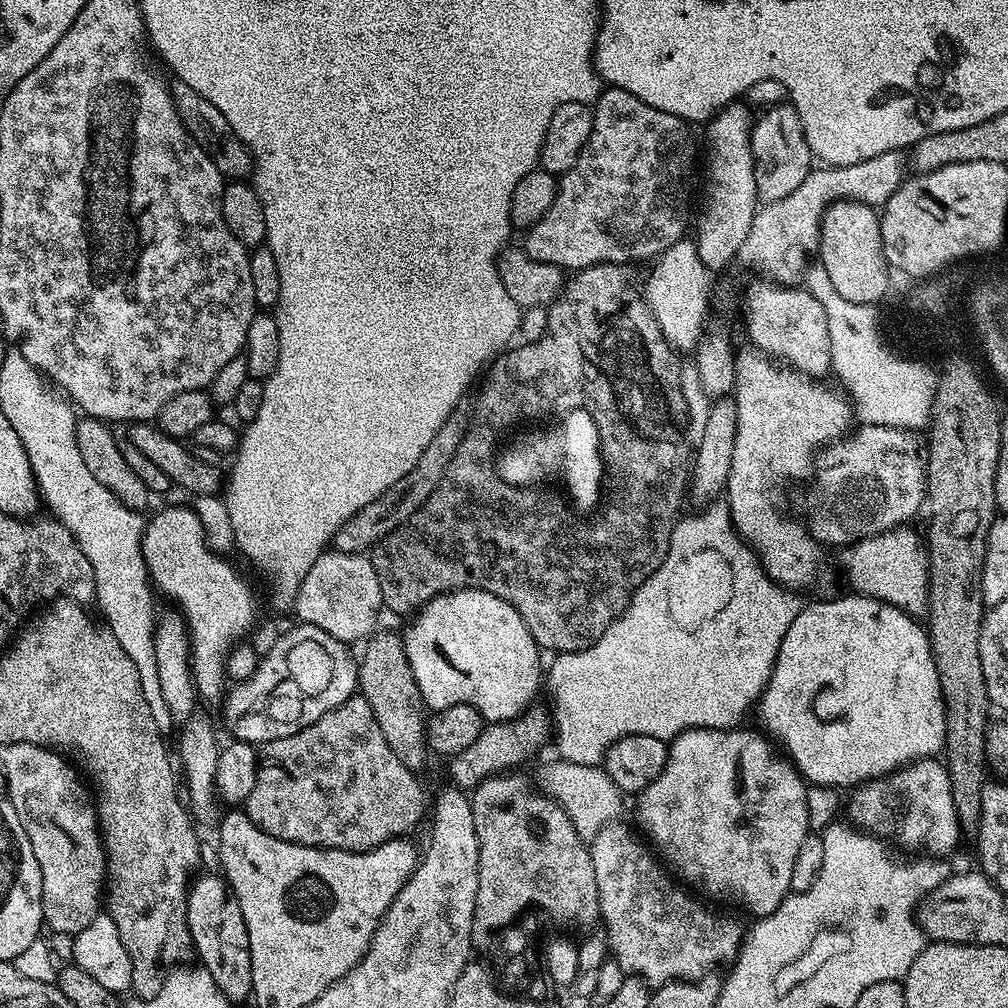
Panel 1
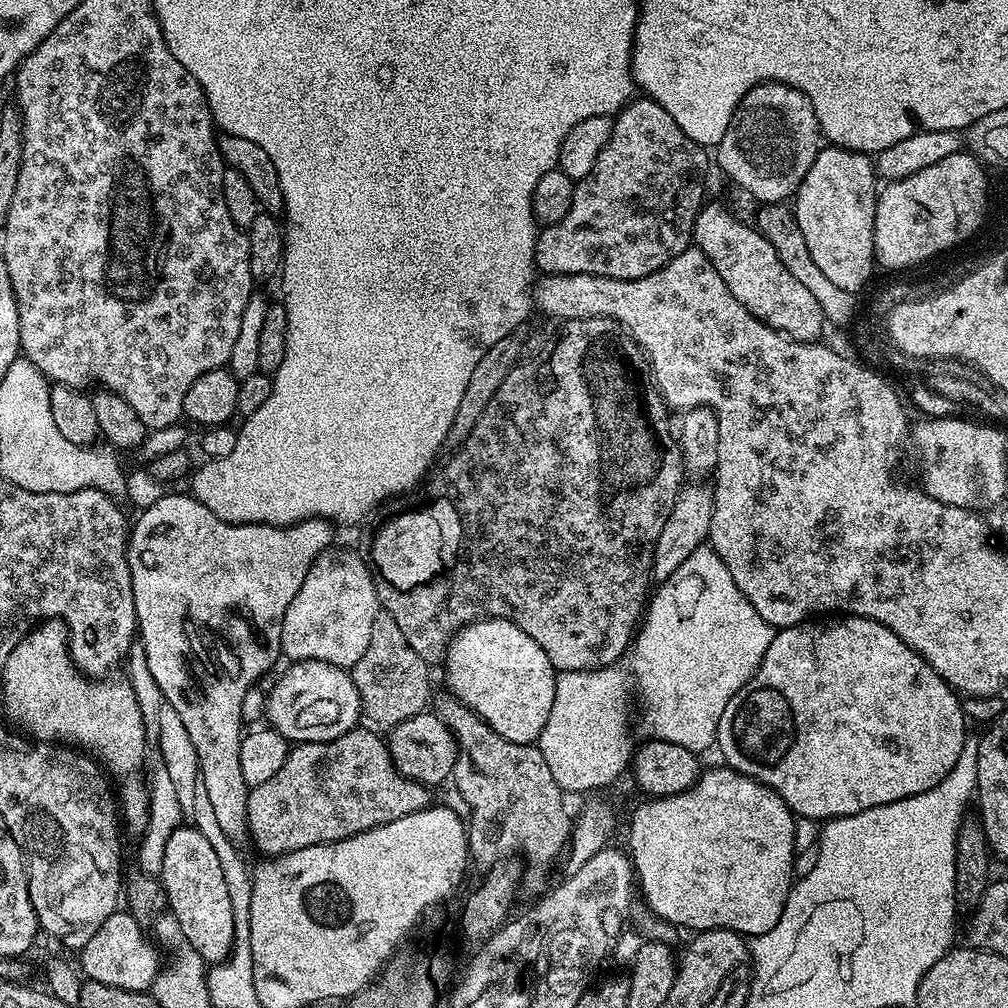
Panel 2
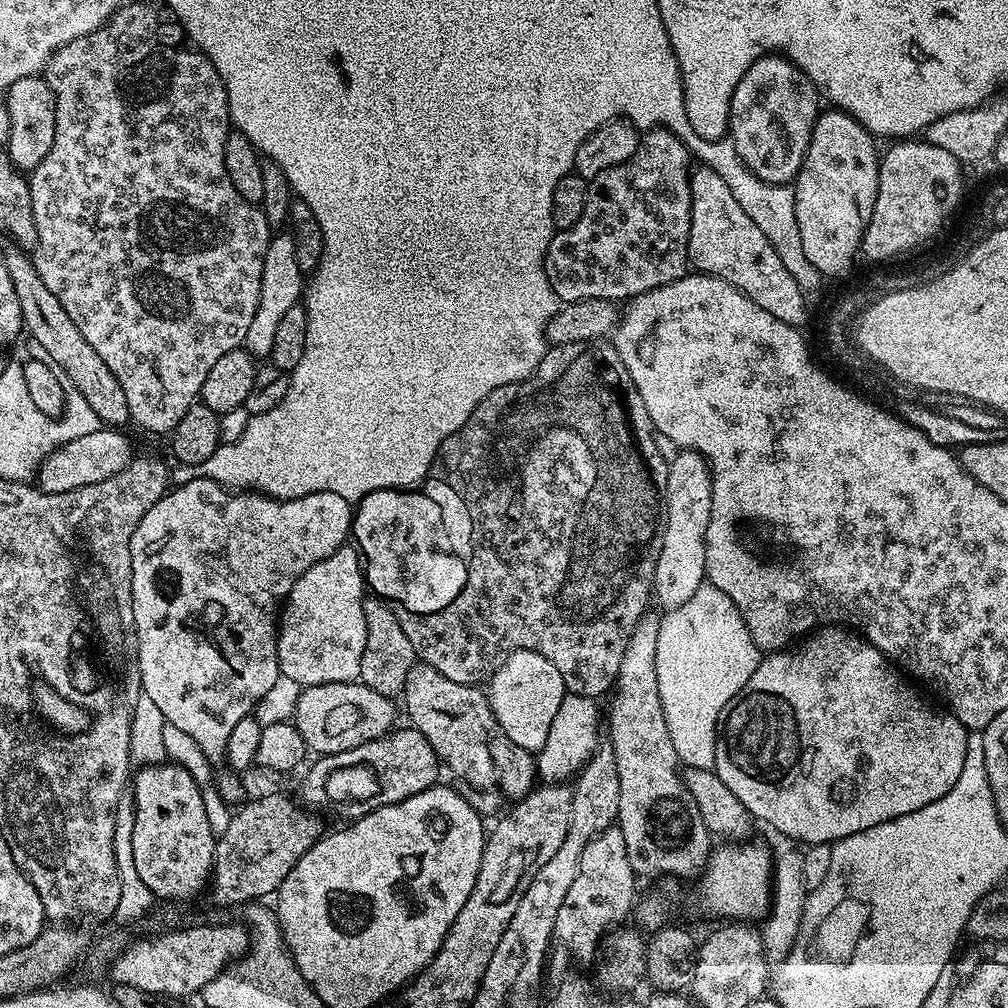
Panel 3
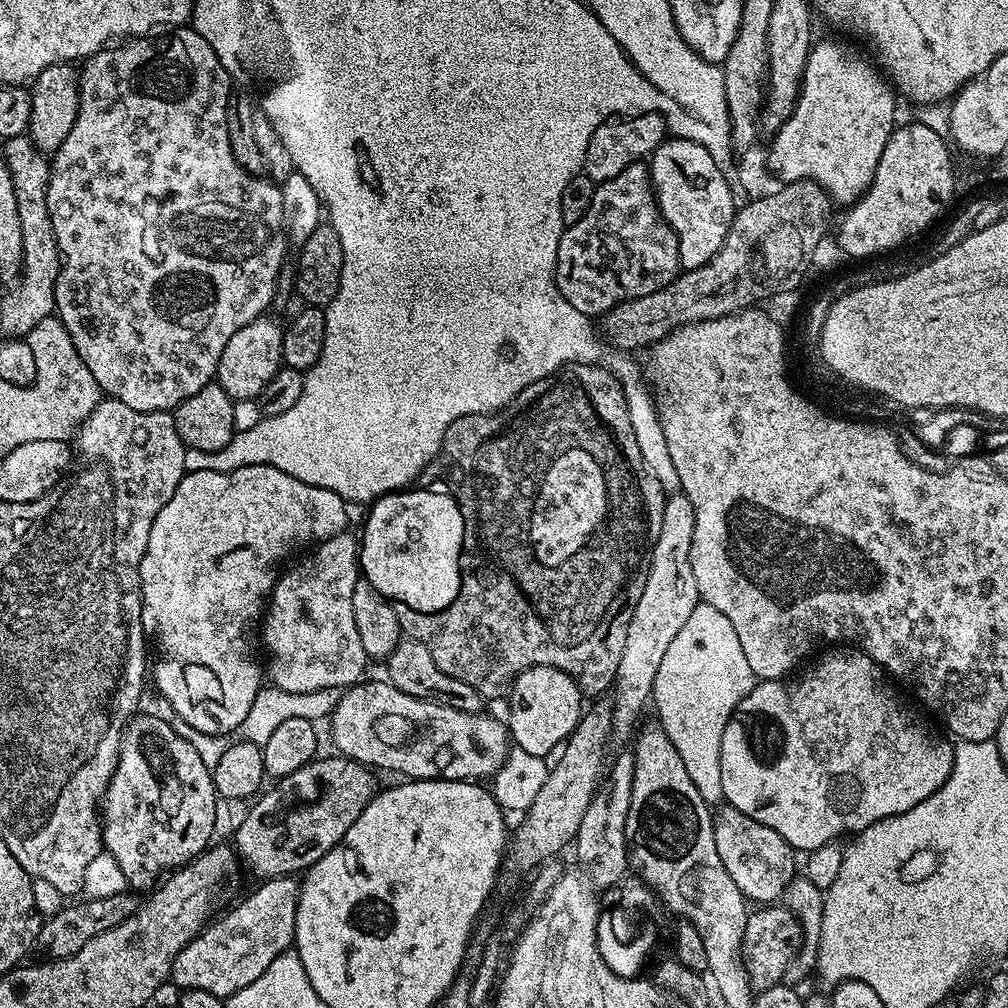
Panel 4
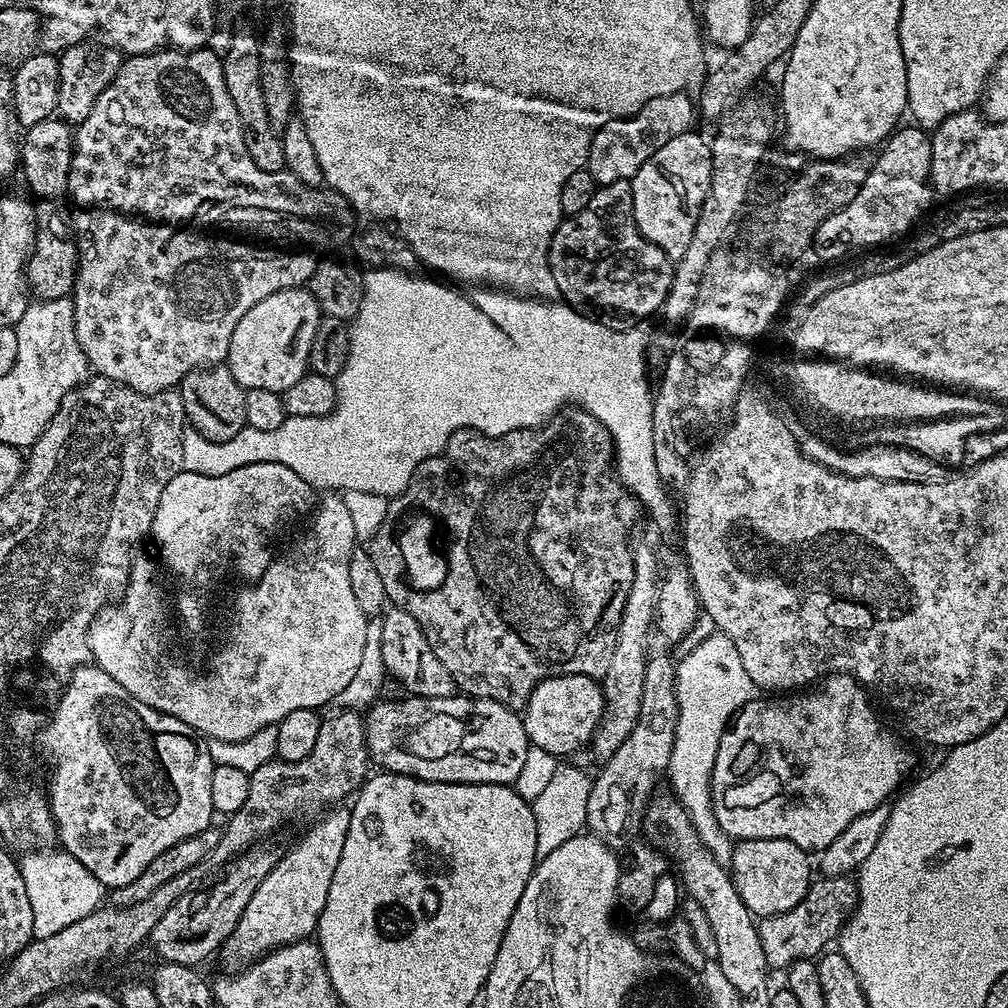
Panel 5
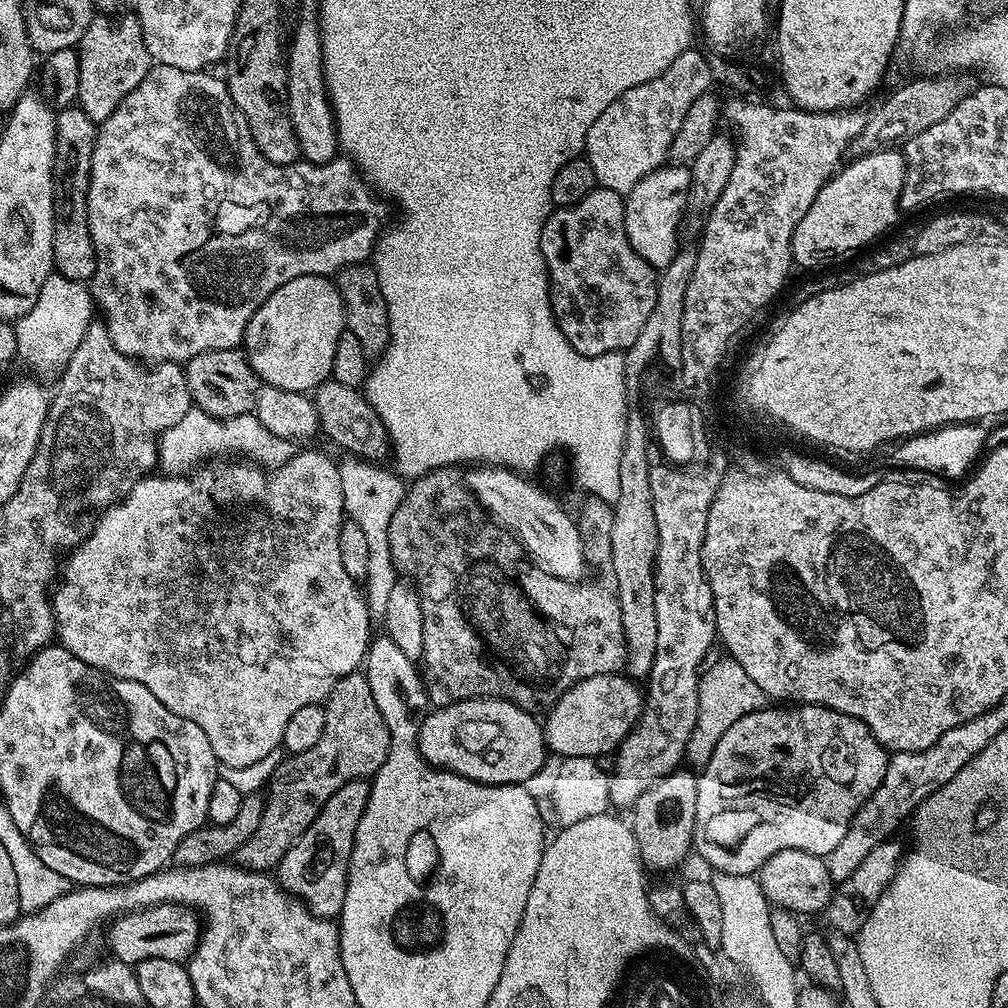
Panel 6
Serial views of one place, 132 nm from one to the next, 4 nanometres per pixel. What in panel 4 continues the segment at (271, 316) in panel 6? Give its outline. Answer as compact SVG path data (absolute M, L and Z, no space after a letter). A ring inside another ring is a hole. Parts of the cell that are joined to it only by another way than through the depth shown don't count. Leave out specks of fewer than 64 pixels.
M261 318L242 326L238 334L226 342L226 350L222 350L222 358L218 358L218 370L215 383L226 390L231 400L255 400L260 391L274 378L274 374L284 364L282 358L282 340L284 328L276 325L269 318Z

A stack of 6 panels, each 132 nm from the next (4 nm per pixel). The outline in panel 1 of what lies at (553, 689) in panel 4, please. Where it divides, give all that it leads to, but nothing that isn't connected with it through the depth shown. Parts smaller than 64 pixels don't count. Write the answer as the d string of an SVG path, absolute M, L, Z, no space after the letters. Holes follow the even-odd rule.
M475 586L457 588L454 592L446 592L428 601L411 620L412 625L402 632L404 649L410 670L414 670L414 682L418 682L421 698L429 709L469 704L484 715L485 721L495 722L512 720L533 707L535 700L532 699L536 691L542 688L542 650L510 602Z

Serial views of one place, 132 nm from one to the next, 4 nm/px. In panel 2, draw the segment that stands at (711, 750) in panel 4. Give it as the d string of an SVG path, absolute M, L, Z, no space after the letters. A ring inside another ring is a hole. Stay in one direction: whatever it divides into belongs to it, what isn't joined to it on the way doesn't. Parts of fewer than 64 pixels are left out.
M702 546L698 550L694 550L694 554L690 554L690 558L686 558L686 562L682 562L682 566L678 566L678 570L674 570L674 574L670 574L670 578L659 581L657 588L660 589L657 592L655 589L647 601L642 623L635 633L634 643L630 648L632 672L636 675L636 688L640 691L641 702L644 703L644 724L652 731L649 733L655 739L674 742L674 746L686 746L686 750L703 754L708 747L711 749L716 743L718 718L722 718L722 710L726 710L726 702L730 702L730 698L734 698L734 694L738 694L738 690L742 690L742 686L746 686L746 682L750 682L752 675L758 670L772 641L774 629L758 615L754 606L750 606L750 602L744 597L742 590L738 590L734 578L730 578L730 570L726 570L726 562L722 562L722 558L718 558L718 554L710 546Z

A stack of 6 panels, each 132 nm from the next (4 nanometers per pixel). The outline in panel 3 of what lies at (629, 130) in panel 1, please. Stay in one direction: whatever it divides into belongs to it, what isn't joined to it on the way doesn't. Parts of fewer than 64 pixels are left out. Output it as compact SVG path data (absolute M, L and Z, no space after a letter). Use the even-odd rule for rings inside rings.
M650 128L641 135L634 154L626 162L614 166L610 170L602 170L602 174L595 176L590 181L594 189L589 191L586 210L582 210L582 218L574 222L574 226L561 228L555 233L546 250L544 265L546 266L546 278L550 278L550 286L554 286L554 294L564 304L576 303L579 300L611 300L613 302L627 302L632 297L642 294L646 290L654 290L658 286L666 286L678 278L682 278L689 271L690 261L688 259L688 235L690 234L690 214L692 213L692 199L690 198L690 153L683 142L681 142L669 128Z

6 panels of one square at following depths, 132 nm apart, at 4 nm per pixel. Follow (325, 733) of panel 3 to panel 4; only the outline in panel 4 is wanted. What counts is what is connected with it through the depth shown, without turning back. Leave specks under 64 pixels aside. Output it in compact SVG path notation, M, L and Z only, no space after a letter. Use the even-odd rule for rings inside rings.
M387 679L372 680L351 685L343 693L338 706L332 711L332 744L337 753L356 760L373 769L401 772L401 777L414 780L466 780L480 782L492 778L506 762L510 749L510 733L503 719L495 720L480 712L463 712L437 704L435 700L422 700L398 690Z

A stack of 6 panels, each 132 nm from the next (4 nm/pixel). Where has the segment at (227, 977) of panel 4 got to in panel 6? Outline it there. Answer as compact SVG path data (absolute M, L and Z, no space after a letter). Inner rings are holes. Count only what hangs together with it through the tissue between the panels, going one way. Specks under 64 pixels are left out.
M368 780L346 782L346 786L339 788L335 794L330 794L330 802L322 806L318 818L310 822L300 839L294 846L290 846L290 850L286 850L279 862L280 885L290 895L302 901L316 916L335 921L342 910L342 902L346 902L346 882L354 834L358 830L362 810L366 810L369 798Z

